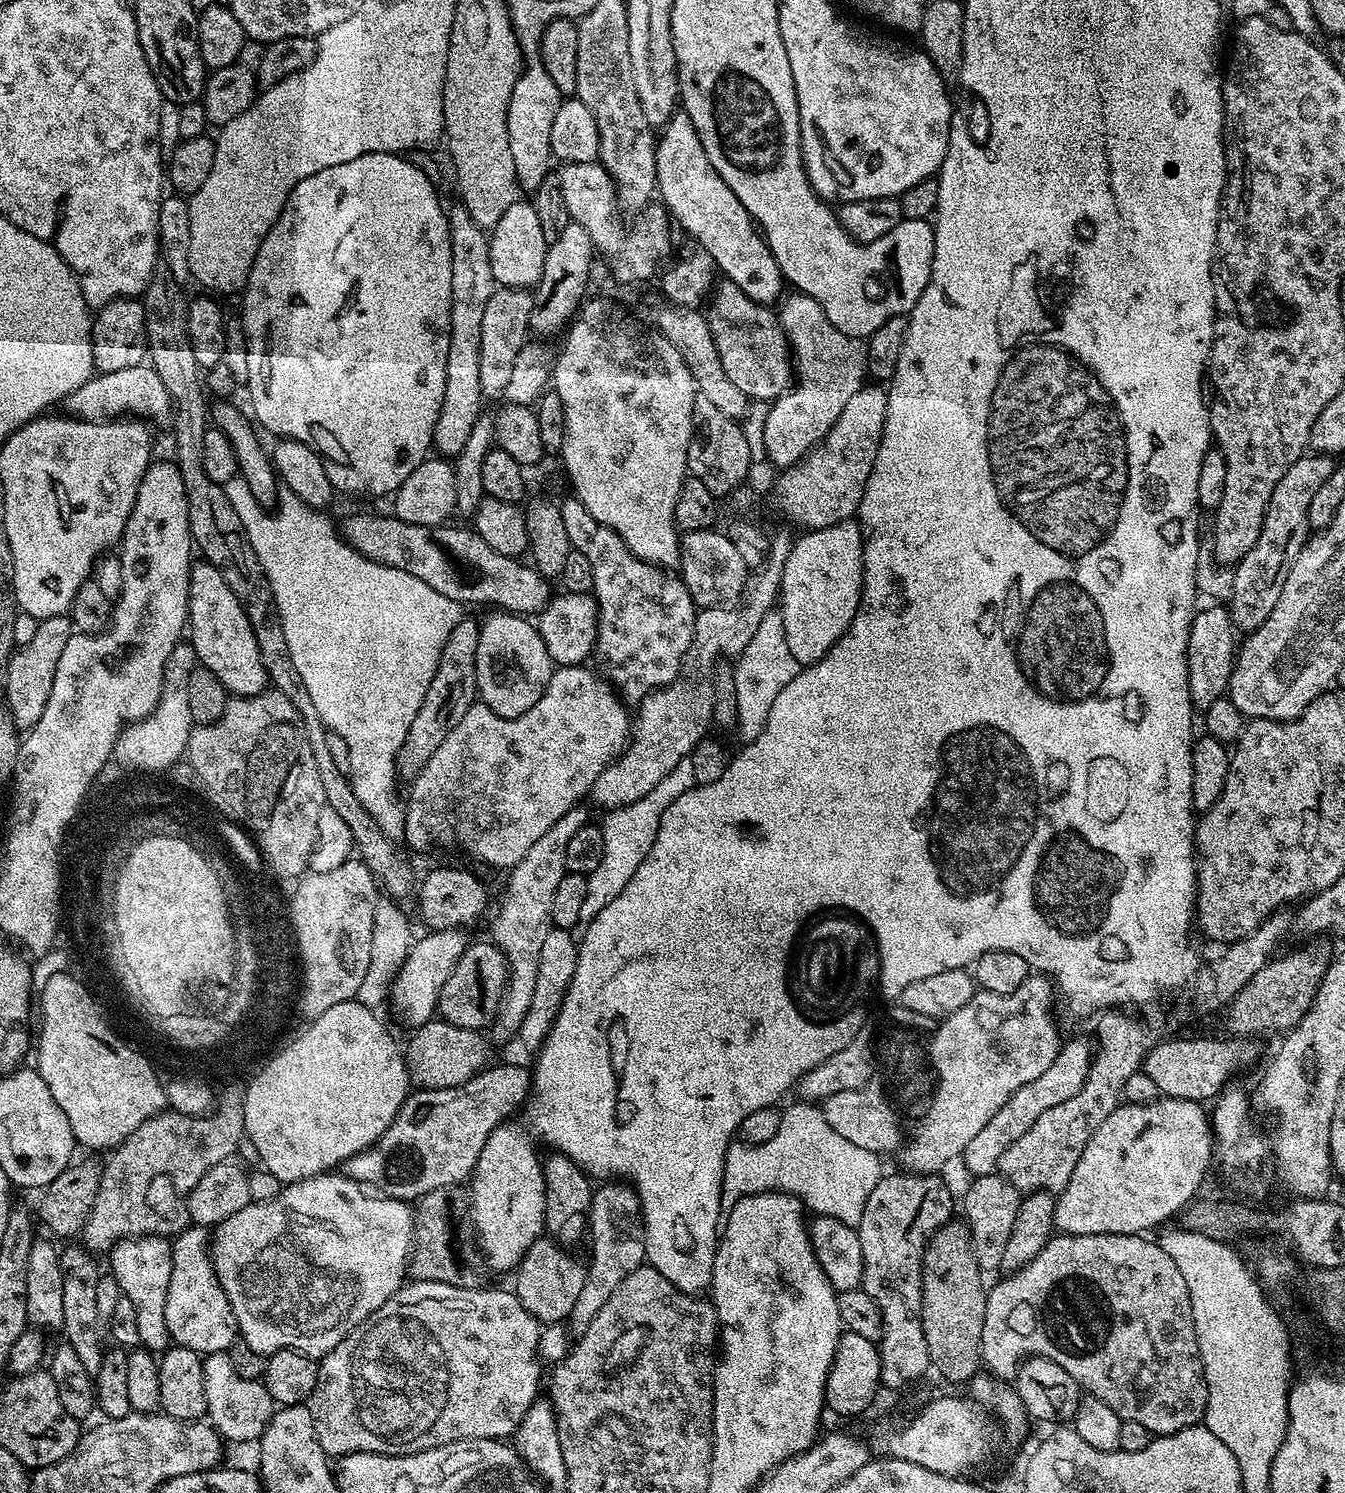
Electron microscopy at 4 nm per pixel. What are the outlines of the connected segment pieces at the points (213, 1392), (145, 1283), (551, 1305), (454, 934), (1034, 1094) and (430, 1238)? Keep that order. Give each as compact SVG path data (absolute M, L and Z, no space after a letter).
M209 1352L203 1357L204 1377L206 1378L206 1416L213 1428L225 1441L237 1440L244 1444L247 1440L259 1441L266 1430L274 1411L270 1394L260 1380L242 1378L238 1370L234 1370L234 1362L230 1362L227 1352Z
M134 1236L117 1242L107 1260L112 1267L109 1268L110 1275L120 1287L120 1295L130 1298L138 1314L140 1344L153 1354L163 1352L170 1344L166 1326L166 1290L170 1290L171 1243L162 1236Z
M552 1238L535 1240L526 1250L514 1272L516 1275L514 1291L517 1298L541 1325L567 1321L574 1308L574 1302L578 1300L578 1294L582 1291L586 1271L581 1261L579 1264L570 1253L563 1252L554 1241L548 1239Z
M455 928L454 930L442 930L441 932L425 931L425 936L413 943L406 962L398 970L398 974L392 980L390 991L390 1008L400 1015L402 1023L408 1030L420 1028L427 1020L437 1015L436 1003L440 997L442 986L454 970L454 966L462 958L464 951L468 949L470 937L467 931Z
M1074 1038L1070 1041L1067 1039L1061 1045L1060 1052L1052 1063L1051 1073L1035 1079L1032 1083L1027 1083L1016 1091L1002 1109L990 1118L990 1122L982 1128L981 1133L969 1143L962 1157L962 1163L970 1172L969 1175L978 1177L995 1173L1000 1156L1031 1128L1041 1114L1072 1098L1085 1083L1092 1055L1093 1047L1089 1041L1087 1043L1082 1038Z
M442 1186L442 1190L430 1190L430 1194L420 1197L414 1208L414 1243L407 1270L413 1281L446 1282L459 1288L477 1287L479 1270L463 1268L460 1252L456 1249L456 1227L463 1216L465 1219L469 1208L469 1193L460 1186Z

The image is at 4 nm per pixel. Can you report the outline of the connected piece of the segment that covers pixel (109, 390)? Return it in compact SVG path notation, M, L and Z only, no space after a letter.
M147 363L93 375L92 379L87 380L82 386L78 386L78 390L74 390L62 401L62 408L67 415L78 420L114 420L132 417L145 422L164 419L167 421L174 412L172 398L166 390L166 386L162 386L162 378L158 378L158 374Z

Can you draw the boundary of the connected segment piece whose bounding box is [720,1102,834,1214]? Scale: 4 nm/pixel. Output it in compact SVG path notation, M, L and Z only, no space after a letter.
M797 1102L780 1113L778 1134L770 1138L770 1142L746 1144L734 1142L726 1150L726 1162L722 1174L722 1194L720 1195L720 1211L728 1213L738 1202L747 1196L759 1192L787 1192L797 1196L802 1202L812 1200L814 1188L814 1166L822 1166L816 1162L818 1144L828 1144L830 1140L830 1122L826 1122L823 1111L808 1102Z

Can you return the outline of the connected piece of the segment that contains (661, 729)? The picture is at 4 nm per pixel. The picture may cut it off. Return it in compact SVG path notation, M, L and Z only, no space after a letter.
M786 533L773 535L768 545L767 560L749 575L740 599L727 607L701 608L697 611L694 638L690 642L690 650L686 650L679 676L639 702L630 724L627 748L613 764L604 767L602 774L598 774L590 791L590 800L598 807L611 810L638 802L638 798L650 794L650 790L654 790L654 786L658 786L658 782L662 782L662 778L666 778L678 762L689 759L694 746L709 735L708 728L713 727L714 670L722 658L741 656L746 646L750 646L750 638L754 638L758 622L762 622L764 615L777 607L782 570L792 545L793 541L788 540Z

